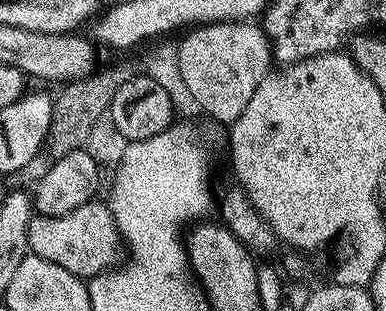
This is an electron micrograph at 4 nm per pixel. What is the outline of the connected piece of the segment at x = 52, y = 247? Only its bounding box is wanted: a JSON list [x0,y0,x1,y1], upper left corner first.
[28,200,125,280]

